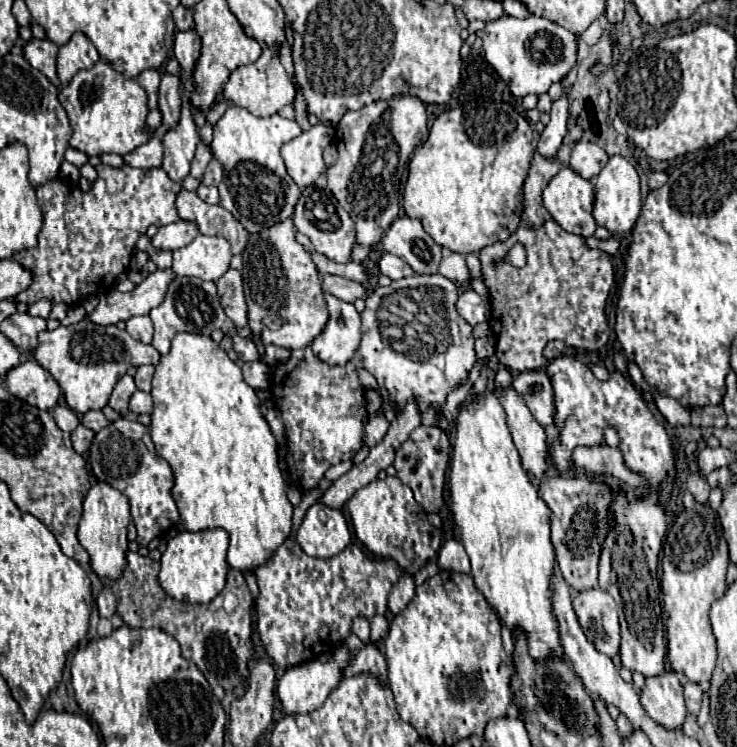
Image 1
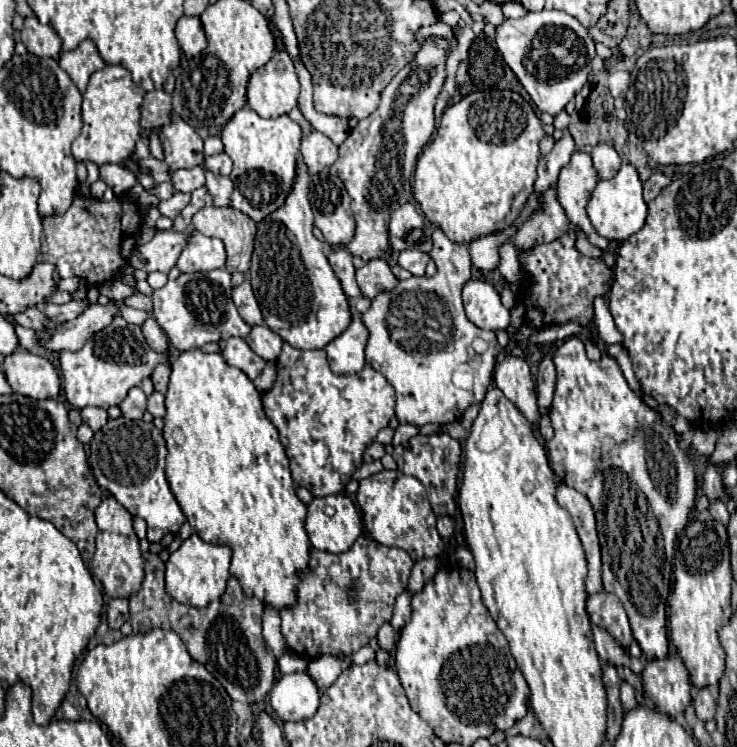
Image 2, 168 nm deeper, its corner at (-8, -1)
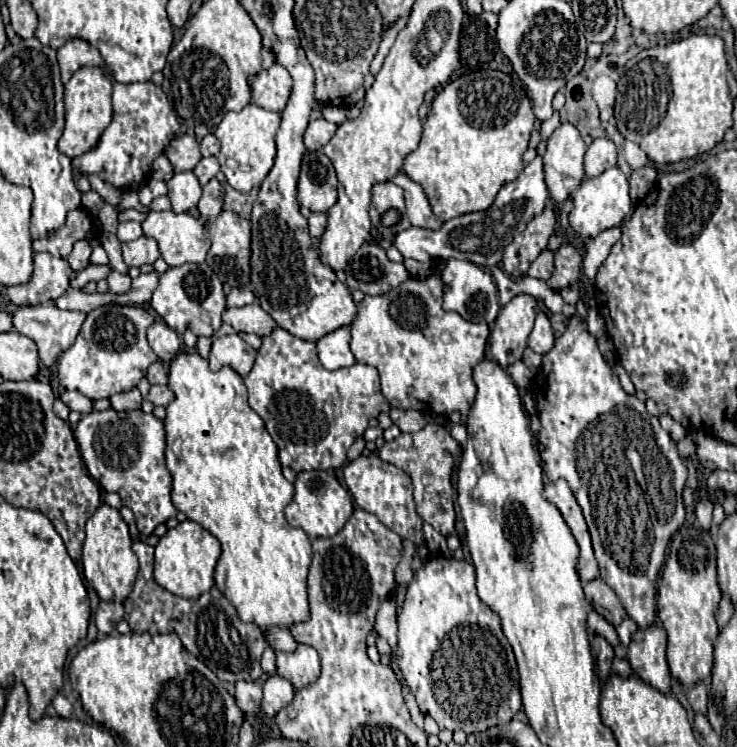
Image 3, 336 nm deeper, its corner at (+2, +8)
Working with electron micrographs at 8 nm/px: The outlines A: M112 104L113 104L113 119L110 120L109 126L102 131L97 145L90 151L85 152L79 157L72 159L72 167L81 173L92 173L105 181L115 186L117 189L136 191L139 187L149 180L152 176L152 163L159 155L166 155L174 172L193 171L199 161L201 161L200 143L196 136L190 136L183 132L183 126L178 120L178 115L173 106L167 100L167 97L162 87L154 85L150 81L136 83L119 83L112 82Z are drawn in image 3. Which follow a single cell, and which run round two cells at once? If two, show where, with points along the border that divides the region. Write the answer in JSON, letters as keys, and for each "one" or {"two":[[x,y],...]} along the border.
{"A":{"two":[[182,131],[168,142],[164,153]]}}

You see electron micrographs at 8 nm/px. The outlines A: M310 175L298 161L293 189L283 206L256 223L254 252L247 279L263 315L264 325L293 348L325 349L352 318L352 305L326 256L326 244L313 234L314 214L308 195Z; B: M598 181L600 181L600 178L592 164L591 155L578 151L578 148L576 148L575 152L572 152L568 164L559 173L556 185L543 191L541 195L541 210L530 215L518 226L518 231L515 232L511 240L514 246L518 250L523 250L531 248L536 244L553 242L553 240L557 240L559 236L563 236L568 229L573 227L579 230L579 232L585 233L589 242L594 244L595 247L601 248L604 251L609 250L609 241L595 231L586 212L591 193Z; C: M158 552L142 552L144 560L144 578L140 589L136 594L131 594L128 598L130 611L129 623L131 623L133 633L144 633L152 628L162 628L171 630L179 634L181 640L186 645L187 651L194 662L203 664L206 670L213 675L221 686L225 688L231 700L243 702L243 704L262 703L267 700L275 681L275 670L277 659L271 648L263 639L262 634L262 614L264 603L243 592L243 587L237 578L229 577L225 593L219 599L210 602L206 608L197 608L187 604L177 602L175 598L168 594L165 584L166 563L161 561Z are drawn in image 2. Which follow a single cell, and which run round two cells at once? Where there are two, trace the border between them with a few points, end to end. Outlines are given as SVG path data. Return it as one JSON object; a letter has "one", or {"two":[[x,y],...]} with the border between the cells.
{"A":"one","B":{"two":[[556,185],[555,190],[558,203],[571,226]]},"C":"one"}

